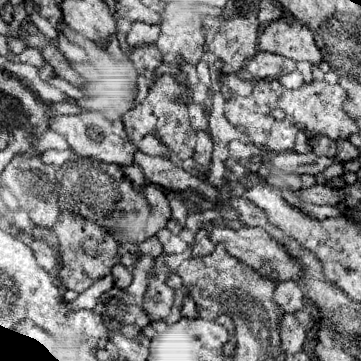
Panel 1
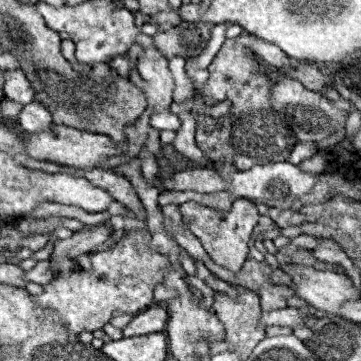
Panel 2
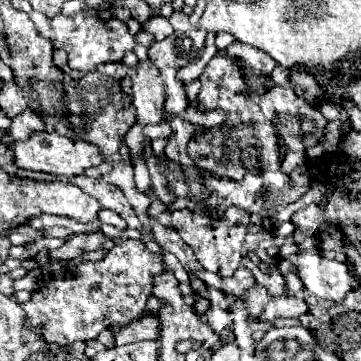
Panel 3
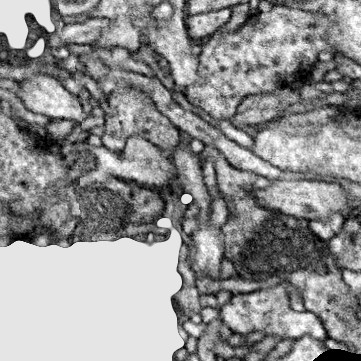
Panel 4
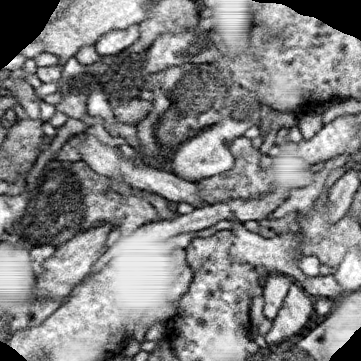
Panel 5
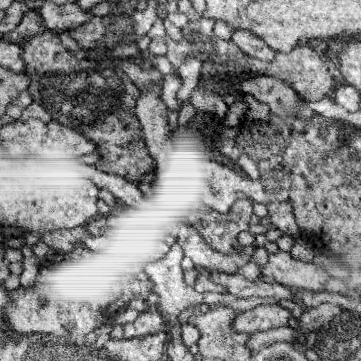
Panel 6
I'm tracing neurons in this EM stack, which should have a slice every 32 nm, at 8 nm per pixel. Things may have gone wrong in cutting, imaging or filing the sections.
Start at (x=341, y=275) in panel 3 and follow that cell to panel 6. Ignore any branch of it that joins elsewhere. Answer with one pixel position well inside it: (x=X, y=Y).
(x=304, y=277)

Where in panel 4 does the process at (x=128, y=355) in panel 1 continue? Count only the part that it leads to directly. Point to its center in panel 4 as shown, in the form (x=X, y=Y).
(x=221, y=348)

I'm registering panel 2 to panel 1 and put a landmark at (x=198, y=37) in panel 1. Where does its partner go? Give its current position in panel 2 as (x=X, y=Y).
(x=223, y=319)

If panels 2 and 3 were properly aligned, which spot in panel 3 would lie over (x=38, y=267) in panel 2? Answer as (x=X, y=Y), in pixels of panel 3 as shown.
(x=30, y=276)

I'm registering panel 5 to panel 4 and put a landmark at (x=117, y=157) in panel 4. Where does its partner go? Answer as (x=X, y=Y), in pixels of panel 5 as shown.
(x=226, y=139)

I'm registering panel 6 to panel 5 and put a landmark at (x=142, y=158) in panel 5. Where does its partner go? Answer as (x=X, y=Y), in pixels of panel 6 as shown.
(x=176, y=136)

